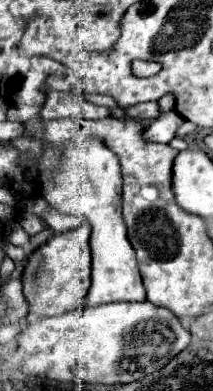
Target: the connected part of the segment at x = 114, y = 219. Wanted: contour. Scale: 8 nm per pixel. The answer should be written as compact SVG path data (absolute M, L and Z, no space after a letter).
M74 139L66 143L64 163L54 173L54 181L46 185L40 195L60 213L86 215L92 225L92 287L86 297L86 305L102 305L114 301L144 301L144 285L136 263L136 253L126 237L126 225L122 219L122 175L120 163L102 141Z

